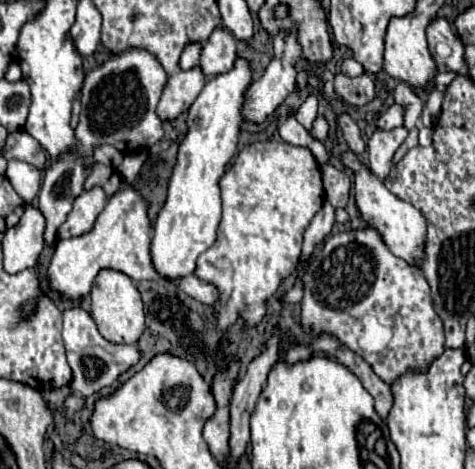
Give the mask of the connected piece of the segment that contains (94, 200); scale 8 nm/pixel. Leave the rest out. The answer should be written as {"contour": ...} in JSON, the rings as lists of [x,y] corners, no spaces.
{"contour":[[[89,190],[83,192],[75,202],[73,210],[67,216],[65,224],[59,228],[59,238],[69,238],[69,236],[83,236],[91,232],[91,228],[97,222],[97,216],[103,212],[107,200],[103,190]]]}

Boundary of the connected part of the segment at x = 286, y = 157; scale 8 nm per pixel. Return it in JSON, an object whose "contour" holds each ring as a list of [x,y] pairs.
{"contour":[[[253,142],[239,152],[219,188],[223,218],[217,242],[199,256],[195,274],[221,290],[221,300],[215,306],[221,326],[231,326],[242,317],[250,328],[265,316],[266,302],[283,280],[281,272],[295,272],[299,266],[303,232],[325,202],[321,172],[307,148],[285,142]]]}

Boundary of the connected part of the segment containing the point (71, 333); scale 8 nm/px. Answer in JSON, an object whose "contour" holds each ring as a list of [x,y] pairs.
{"contour":[[[81,306],[63,312],[63,344],[67,350],[67,362],[73,370],[73,380],[69,388],[83,398],[99,392],[105,386],[111,386],[125,370],[135,366],[141,358],[137,346],[113,346],[111,342],[107,342],[97,332],[93,318]]]}

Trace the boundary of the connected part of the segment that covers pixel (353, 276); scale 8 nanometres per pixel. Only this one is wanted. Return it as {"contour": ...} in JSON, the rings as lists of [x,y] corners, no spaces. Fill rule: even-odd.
{"contour":[[[373,226],[331,234],[321,250],[309,258],[301,282],[301,328],[317,336],[335,336],[339,344],[361,354],[373,372],[389,386],[407,372],[427,372],[445,350],[445,330],[433,308],[429,282],[419,268],[393,256]]]}

